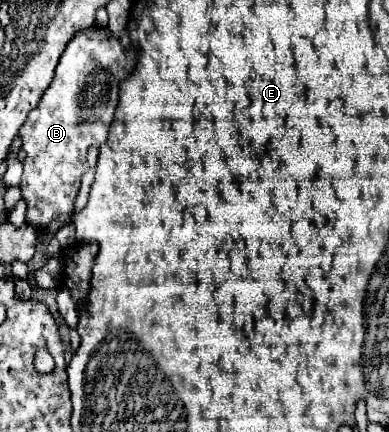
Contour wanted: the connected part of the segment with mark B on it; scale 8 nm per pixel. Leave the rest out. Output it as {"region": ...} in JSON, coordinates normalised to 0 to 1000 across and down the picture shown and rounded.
{"region":[[[272,63],[195,76],[154,132],[139,188],[51,294],[57,350],[67,354],[51,424],[57,456],[72,470],[67,512],[93,521],[108,549],[134,507],[190,488],[206,414],[226,396],[221,354],[237,336],[257,340],[272,326],[303,243],[303,197],[339,169],[350,137],[350,113],[334,109],[319,118],[308,95]]]}

